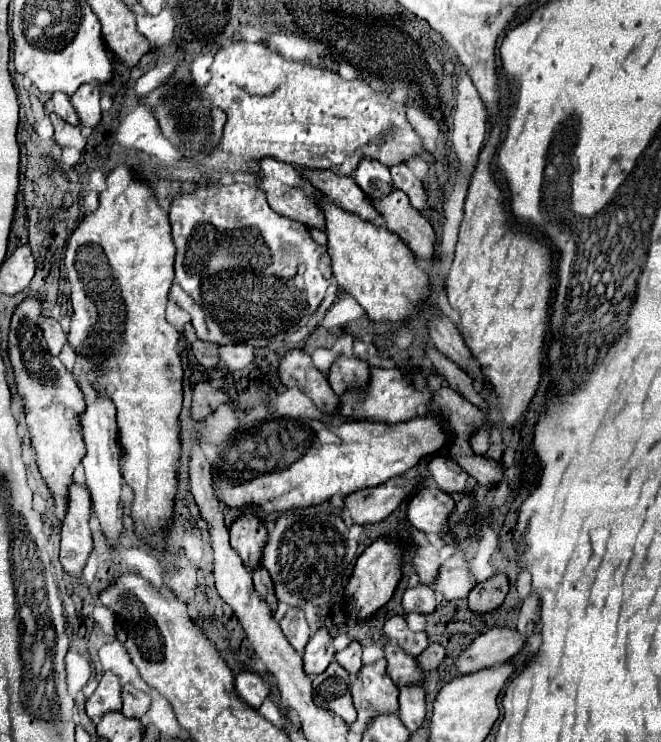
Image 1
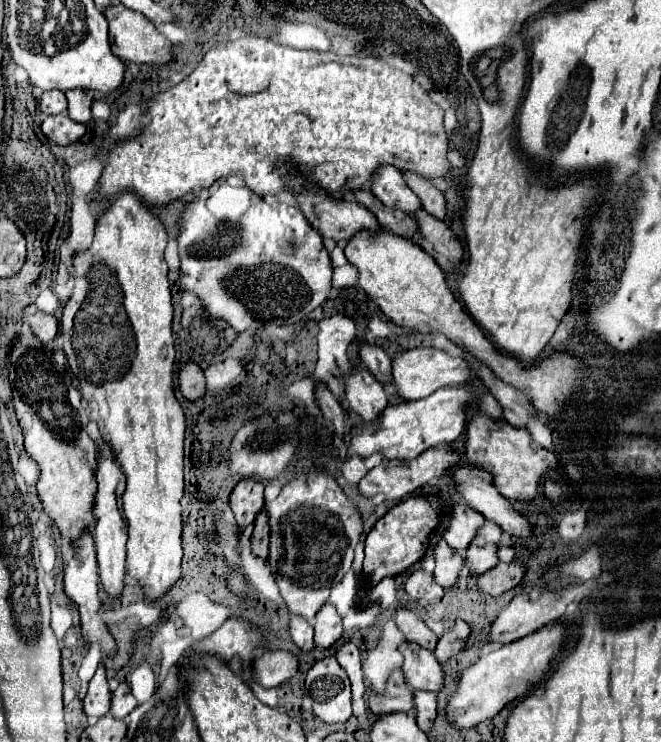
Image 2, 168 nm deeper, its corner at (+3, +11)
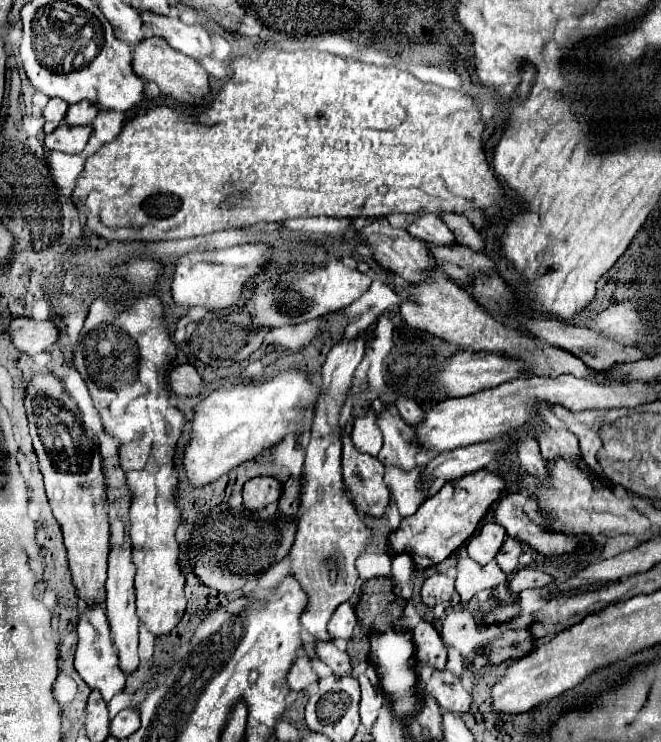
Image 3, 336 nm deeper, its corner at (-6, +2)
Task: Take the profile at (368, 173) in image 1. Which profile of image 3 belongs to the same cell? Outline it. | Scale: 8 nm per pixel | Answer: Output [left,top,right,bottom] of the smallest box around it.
[409,214,455,246]

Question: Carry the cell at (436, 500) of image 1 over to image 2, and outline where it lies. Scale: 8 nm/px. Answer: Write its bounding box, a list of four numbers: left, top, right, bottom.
[442,505,484,551]

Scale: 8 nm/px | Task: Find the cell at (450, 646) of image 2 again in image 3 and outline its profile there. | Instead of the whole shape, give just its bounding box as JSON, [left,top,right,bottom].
[487,628,537,664]

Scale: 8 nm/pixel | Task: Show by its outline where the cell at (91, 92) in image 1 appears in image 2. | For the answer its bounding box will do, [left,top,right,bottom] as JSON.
[66,89,94,123]

